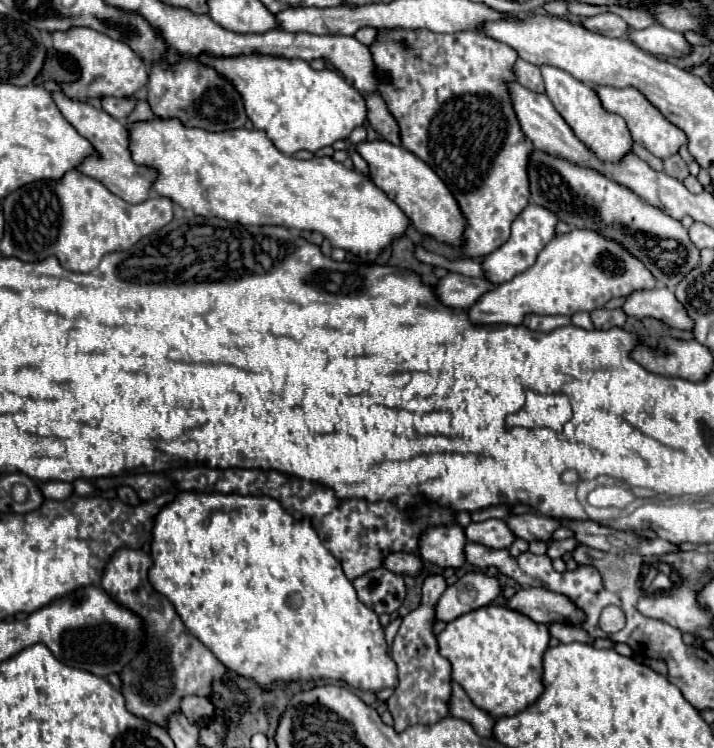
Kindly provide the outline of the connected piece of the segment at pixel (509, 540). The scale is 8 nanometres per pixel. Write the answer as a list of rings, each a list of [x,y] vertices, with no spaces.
[[[483,520],[483,522],[471,522],[465,528],[465,536],[469,542],[477,542],[489,548],[509,548],[515,540],[513,532],[507,528],[507,524],[503,520]]]

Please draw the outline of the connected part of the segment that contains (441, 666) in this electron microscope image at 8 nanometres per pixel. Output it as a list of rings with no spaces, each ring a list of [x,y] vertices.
[[[427,576],[423,584],[421,604],[417,610],[411,610],[395,636],[391,646],[391,658],[399,668],[399,686],[393,696],[387,700],[387,708],[393,716],[395,732],[403,732],[407,726],[415,724],[435,724],[449,716],[449,688],[451,688],[451,664],[439,654],[437,636],[433,634],[435,624],[435,606],[447,588],[445,580],[437,576]]]

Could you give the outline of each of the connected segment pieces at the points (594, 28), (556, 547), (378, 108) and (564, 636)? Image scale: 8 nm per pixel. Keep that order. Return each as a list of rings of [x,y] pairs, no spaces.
[[[603,12],[603,14],[597,14],[597,16],[589,16],[581,22],[581,26],[585,26],[591,32],[611,36],[611,38],[625,36],[627,28],[629,28],[627,22],[621,16],[613,14],[613,12]]]
[[[567,538],[567,540],[555,540],[555,542],[551,542],[551,544],[549,544],[547,554],[549,554],[549,556],[555,560],[555,558],[561,558],[565,552],[573,552],[577,544],[579,544],[579,542],[577,542],[575,538]]]
[[[377,92],[367,94],[365,100],[367,100],[367,110],[369,110],[369,114],[367,114],[369,124],[371,124],[371,126],[381,134],[381,138],[385,138],[387,142],[391,142],[391,144],[395,144],[395,146],[403,146],[401,140],[397,138],[397,120],[395,120],[393,114],[389,112],[385,100],[383,100]]]
[[[551,622],[549,624],[551,636],[555,636],[559,642],[569,644],[569,642],[591,642],[591,636],[575,626],[565,626],[563,622]]]

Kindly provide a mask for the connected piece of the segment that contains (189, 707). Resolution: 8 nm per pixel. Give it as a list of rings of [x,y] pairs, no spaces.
[[[189,696],[181,702],[181,710],[189,722],[199,722],[201,718],[209,718],[215,712],[215,706],[207,698]]]

